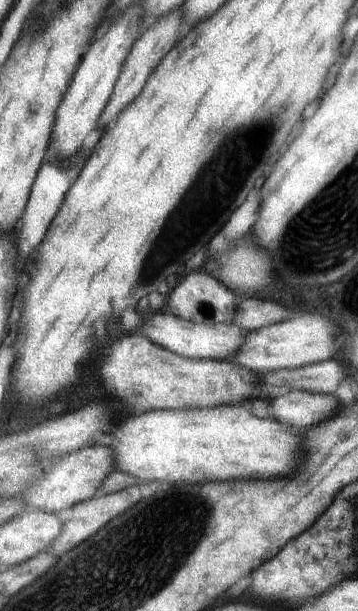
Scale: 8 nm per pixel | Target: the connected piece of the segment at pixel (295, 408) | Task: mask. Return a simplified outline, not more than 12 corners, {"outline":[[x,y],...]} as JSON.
{"outline":[[292,390],[269,399],[269,418],[308,429],[334,415],[332,394]]}

